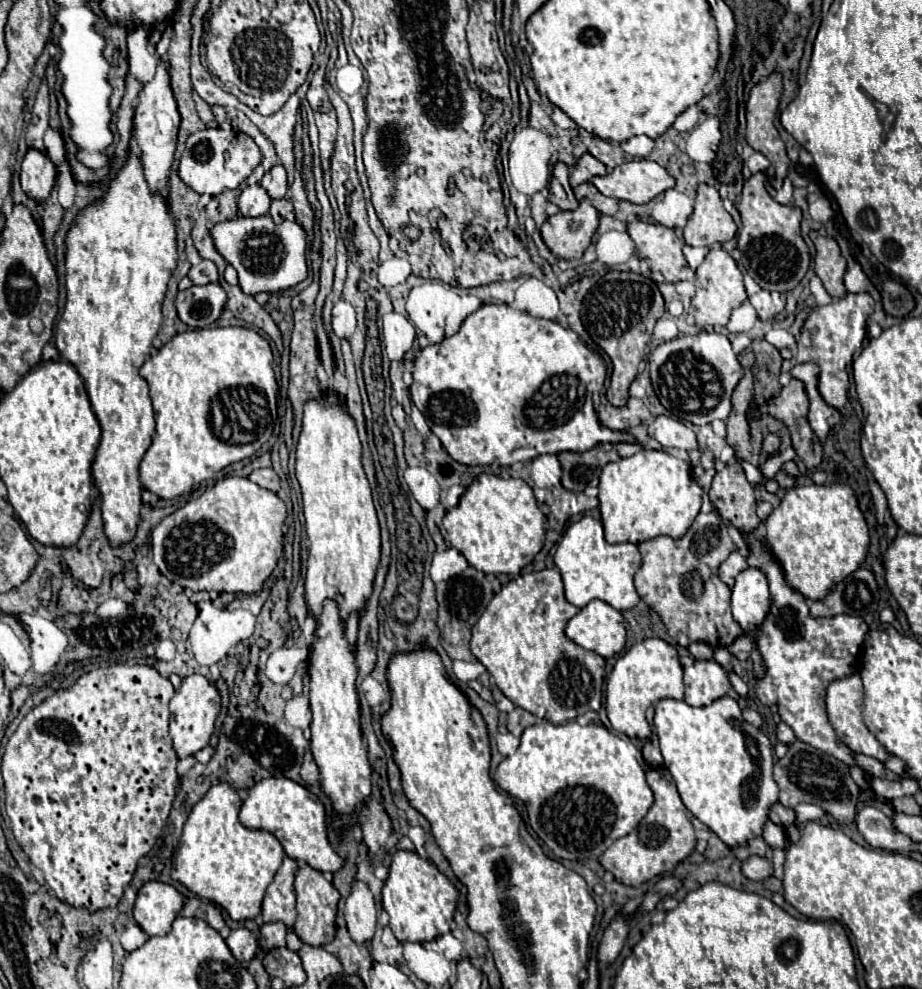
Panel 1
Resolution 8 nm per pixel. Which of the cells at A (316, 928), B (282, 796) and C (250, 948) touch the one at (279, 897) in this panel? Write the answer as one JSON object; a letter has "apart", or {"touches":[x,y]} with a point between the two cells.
{"A":{"touches":[295,896]},"B":{"touches":[292,858]},"C":"apart"}

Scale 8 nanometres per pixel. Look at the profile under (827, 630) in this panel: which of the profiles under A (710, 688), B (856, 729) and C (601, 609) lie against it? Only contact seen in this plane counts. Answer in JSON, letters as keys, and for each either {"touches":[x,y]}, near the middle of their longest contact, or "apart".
{"A":"apart","B":{"touches":[826,710]},"C":"apart"}

